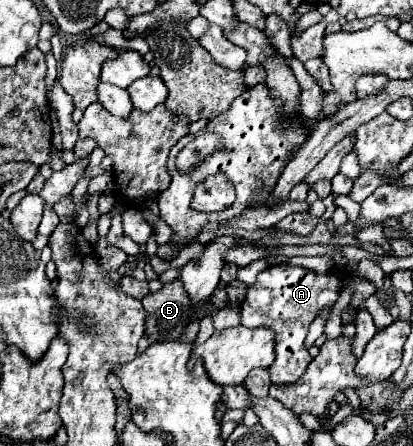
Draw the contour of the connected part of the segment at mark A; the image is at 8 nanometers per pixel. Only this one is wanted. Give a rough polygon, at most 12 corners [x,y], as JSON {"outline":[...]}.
{"outline":[[280,264],[246,288],[240,324],[276,338],[272,384],[312,362],[308,326],[345,272]]}

